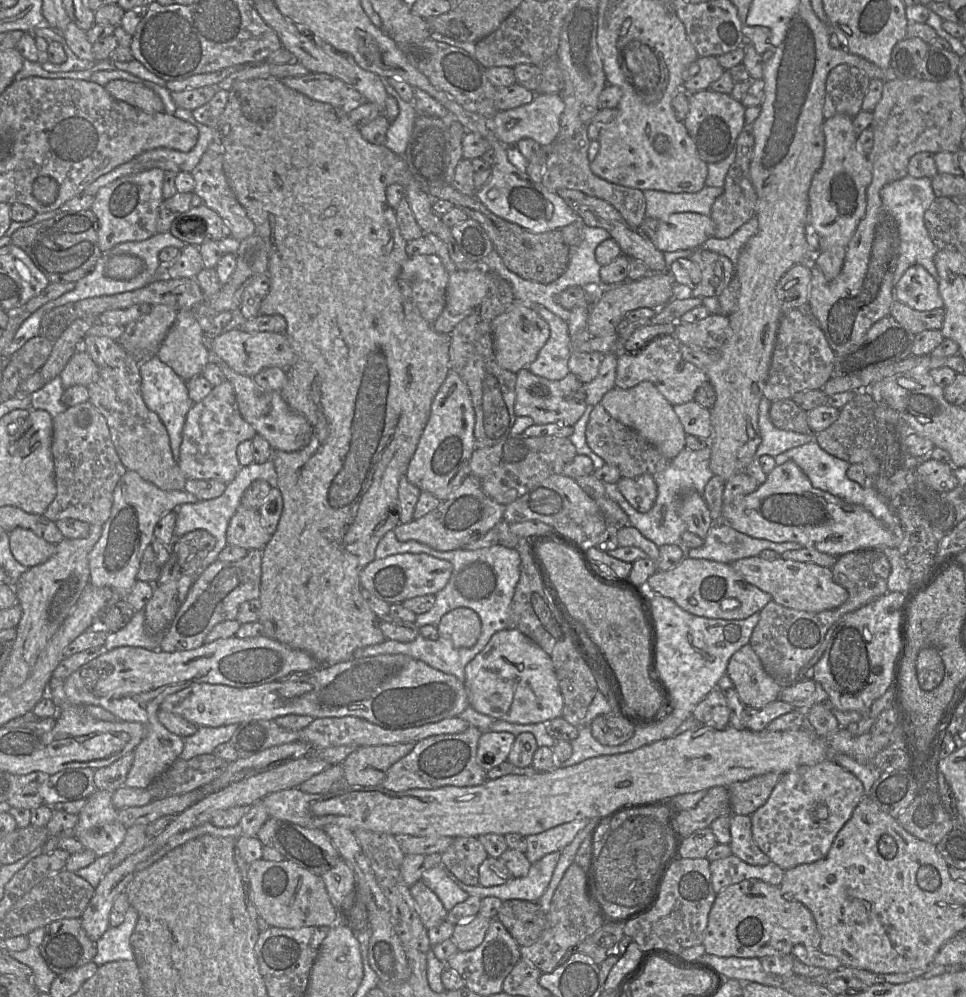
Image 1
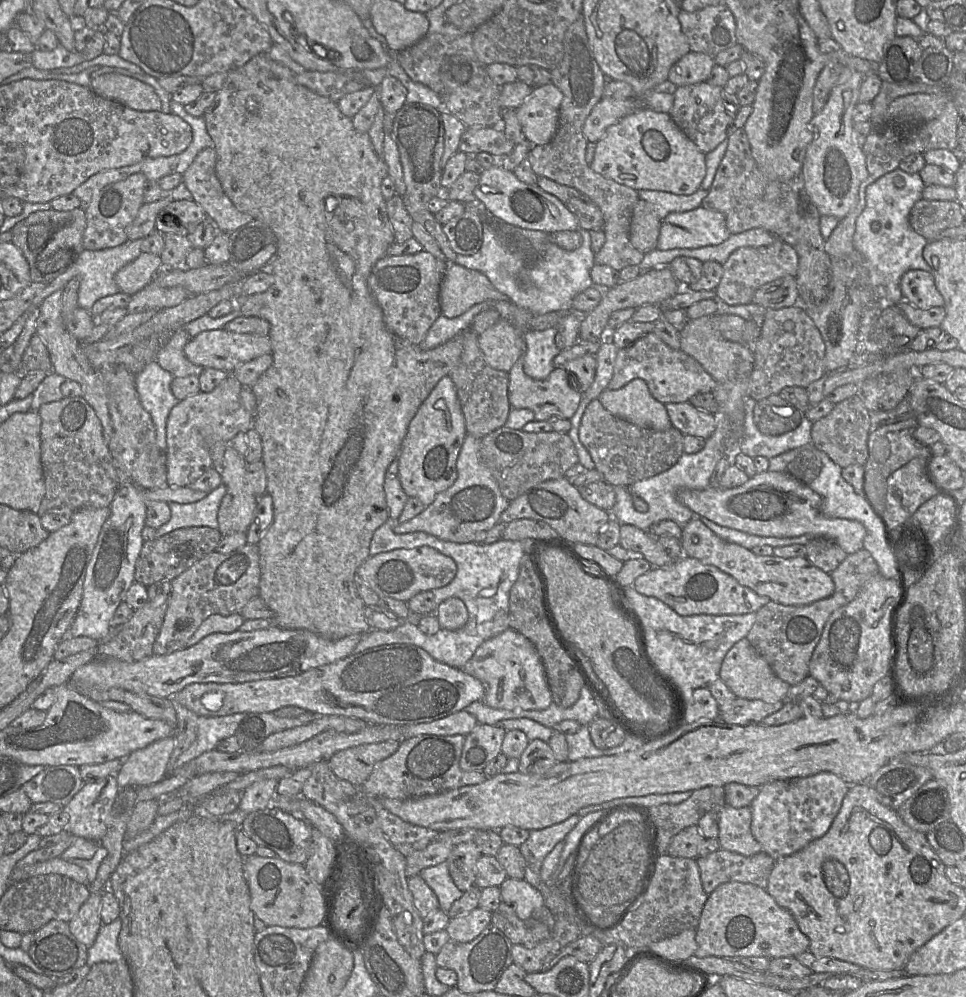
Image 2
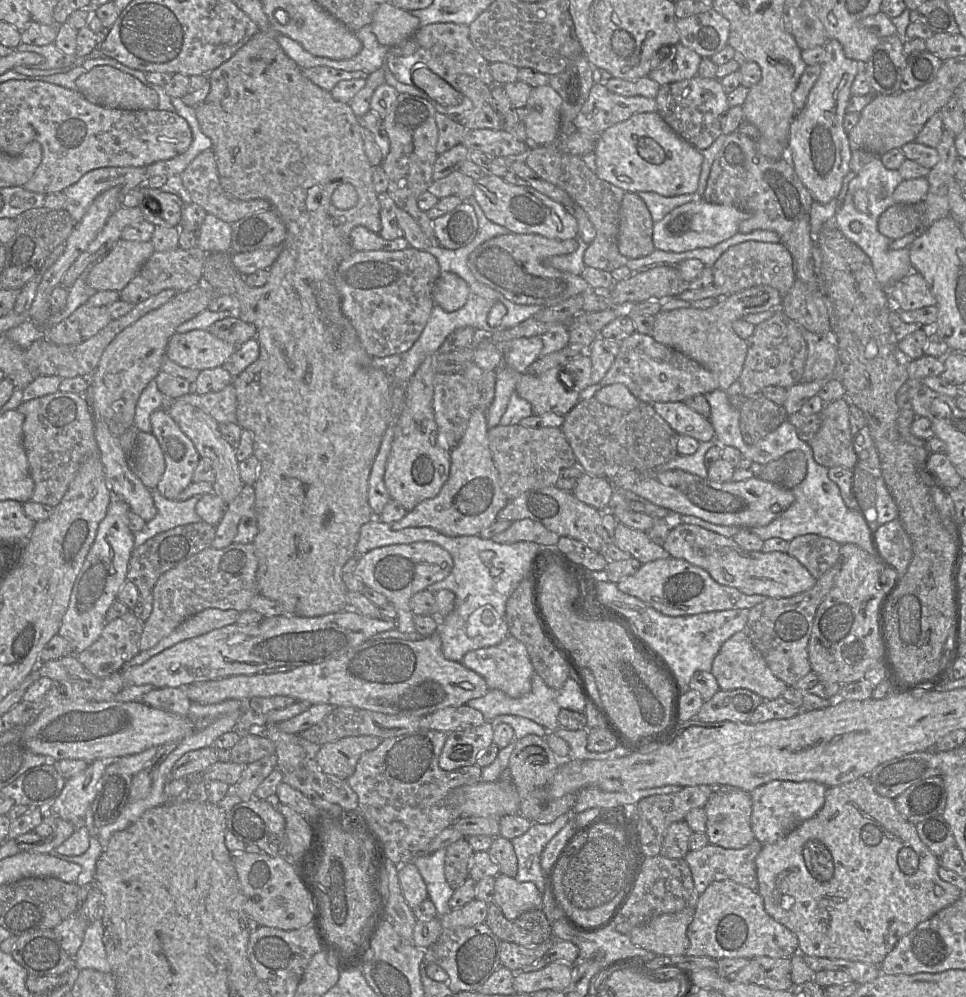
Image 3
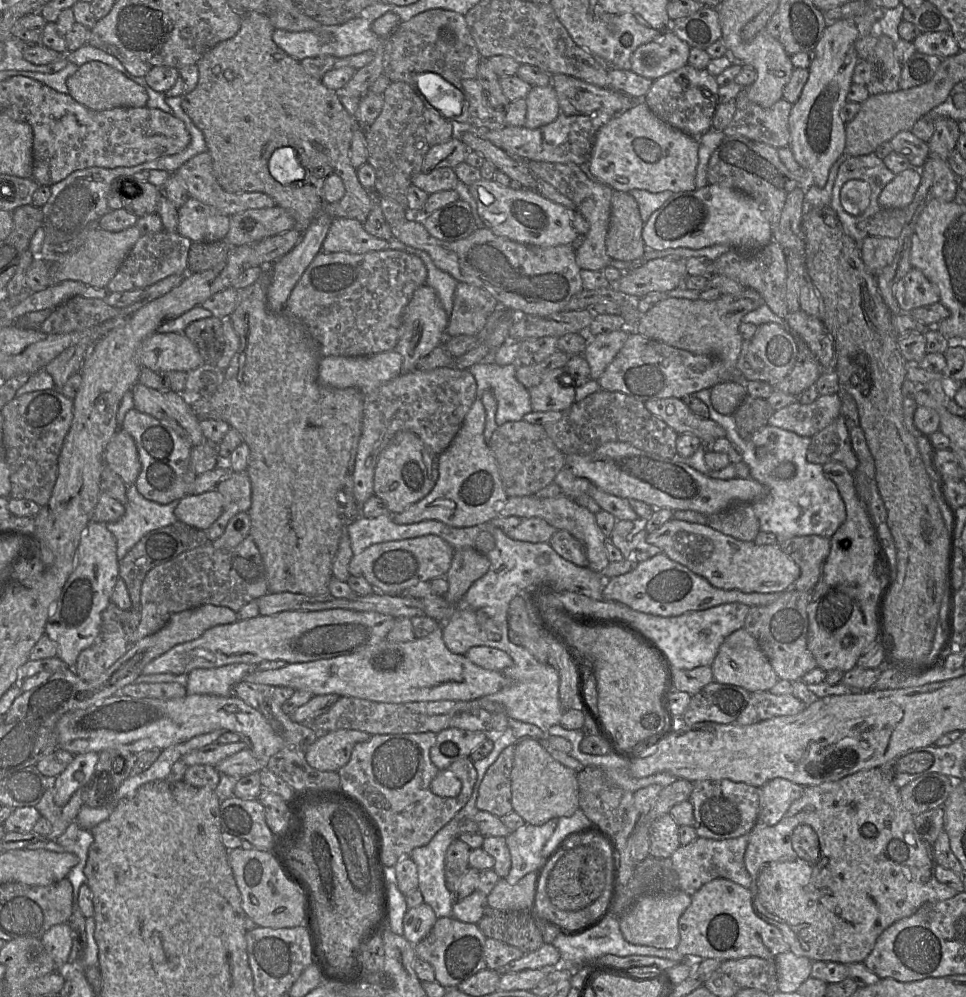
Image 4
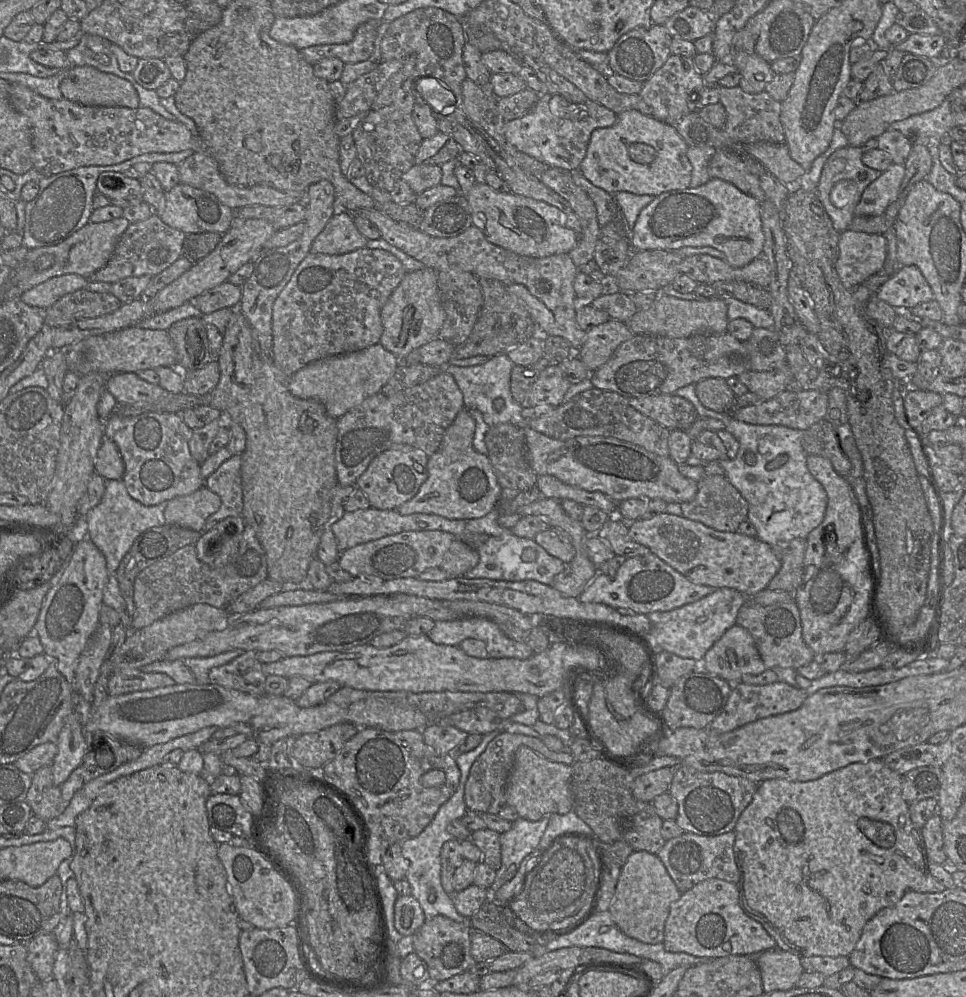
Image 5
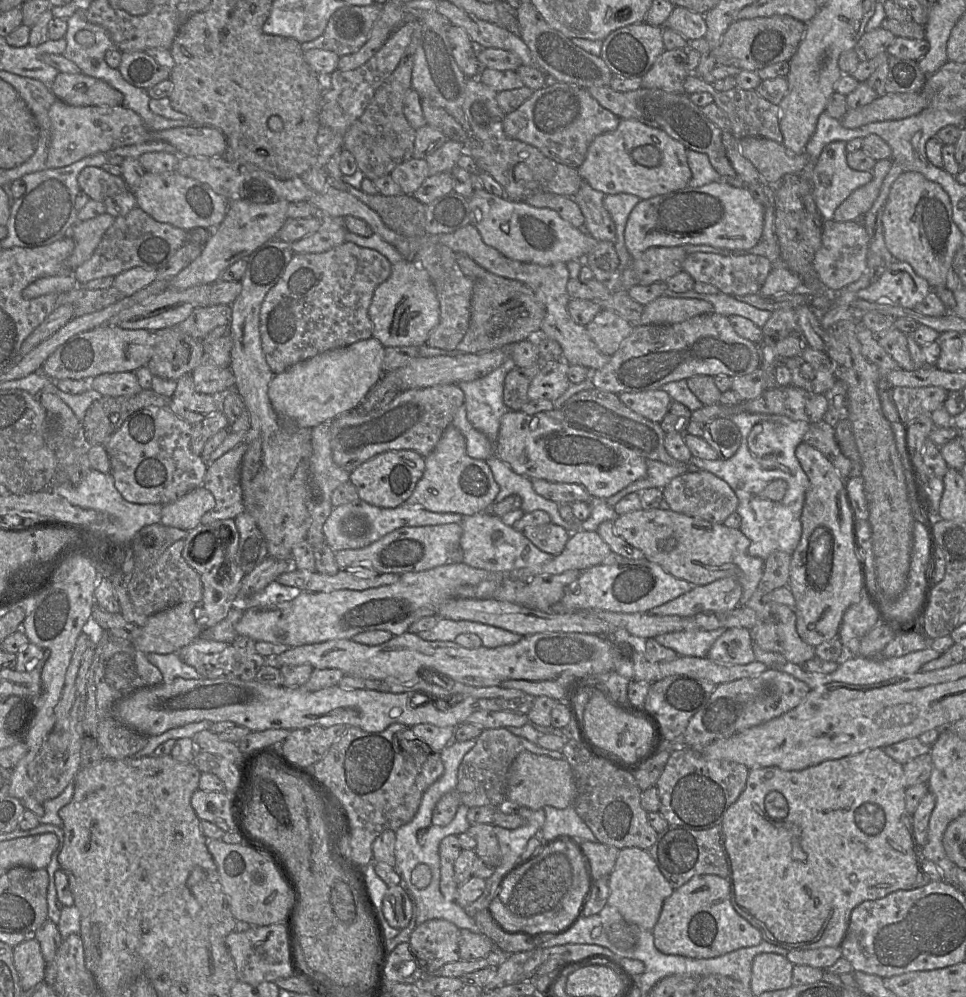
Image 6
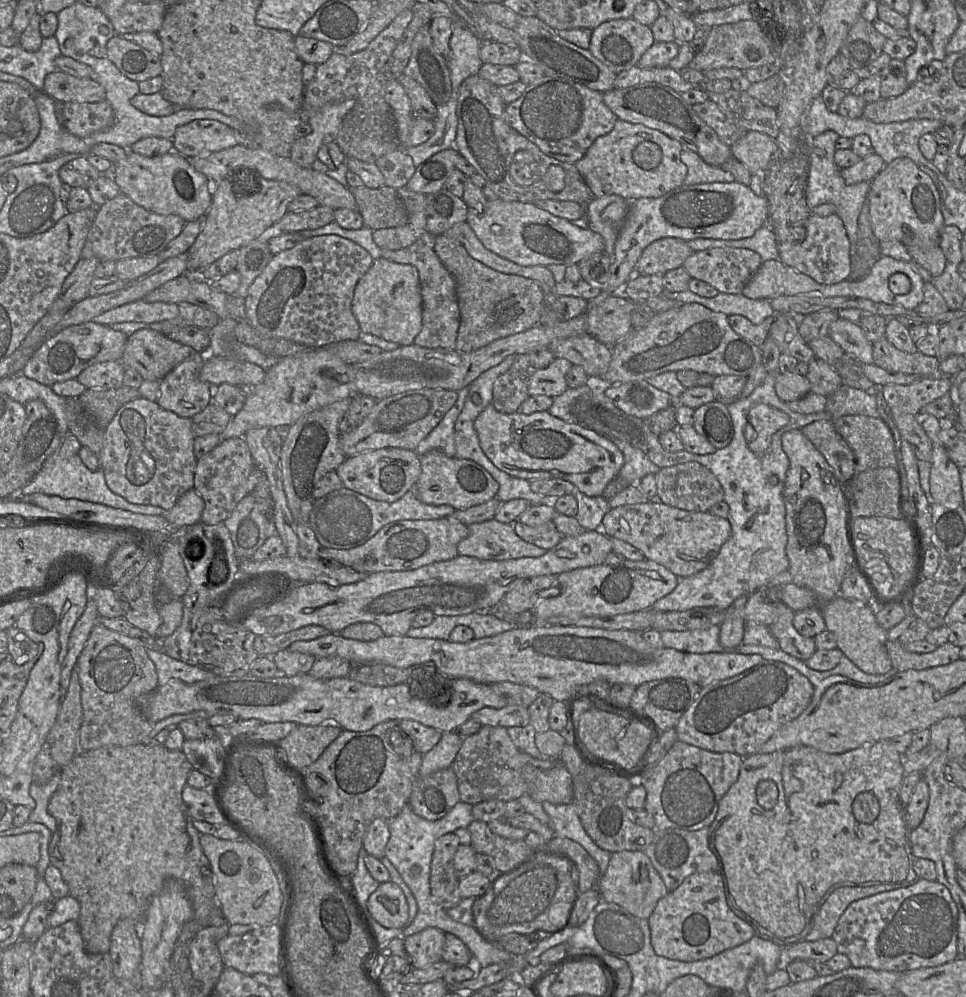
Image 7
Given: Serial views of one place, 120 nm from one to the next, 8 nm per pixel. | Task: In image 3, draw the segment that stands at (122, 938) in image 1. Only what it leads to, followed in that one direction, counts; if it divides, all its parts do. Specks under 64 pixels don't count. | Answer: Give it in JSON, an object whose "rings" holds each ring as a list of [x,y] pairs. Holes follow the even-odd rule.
{"rings":[[[102,921],[88,924],[83,943],[74,957],[77,969],[111,972],[111,966],[108,962],[103,942],[103,934],[104,927]]]}

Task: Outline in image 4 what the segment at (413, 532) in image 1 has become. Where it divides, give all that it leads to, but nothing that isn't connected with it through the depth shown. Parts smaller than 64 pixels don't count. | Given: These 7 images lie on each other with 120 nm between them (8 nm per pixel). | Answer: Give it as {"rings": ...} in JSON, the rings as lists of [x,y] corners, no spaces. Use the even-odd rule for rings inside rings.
{"rings":[[[476,396],[458,433],[438,455],[439,475],[435,486],[428,495],[403,512],[392,513],[395,523],[412,524],[437,520],[451,527],[464,528],[490,522],[498,516],[508,497],[503,489],[495,458],[484,438],[485,417],[482,400]]]}

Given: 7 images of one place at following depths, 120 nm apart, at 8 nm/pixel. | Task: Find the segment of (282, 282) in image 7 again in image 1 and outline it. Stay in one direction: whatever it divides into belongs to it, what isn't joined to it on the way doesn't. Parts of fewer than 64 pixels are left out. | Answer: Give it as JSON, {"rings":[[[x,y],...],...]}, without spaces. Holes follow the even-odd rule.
{"rings":[[[436,254],[410,256],[402,266],[398,277],[401,291],[429,323],[445,307],[449,274]]]}

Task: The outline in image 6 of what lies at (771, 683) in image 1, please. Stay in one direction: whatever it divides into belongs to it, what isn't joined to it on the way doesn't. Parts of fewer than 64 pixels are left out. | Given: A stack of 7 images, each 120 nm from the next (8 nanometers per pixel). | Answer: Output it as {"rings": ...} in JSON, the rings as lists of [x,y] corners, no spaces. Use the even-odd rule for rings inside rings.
{"rings":[[[744,627],[726,629],[706,657],[721,665],[744,665],[755,661],[750,630]]]}

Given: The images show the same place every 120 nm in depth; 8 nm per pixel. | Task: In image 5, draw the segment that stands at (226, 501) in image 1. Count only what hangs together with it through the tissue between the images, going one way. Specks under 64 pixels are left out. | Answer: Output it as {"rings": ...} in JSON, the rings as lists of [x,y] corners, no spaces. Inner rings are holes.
{"rings":[[[105,480],[105,493],[101,501],[83,517],[87,523],[87,538],[105,556],[109,575],[115,574],[139,535],[152,527],[166,524],[164,511],[167,505],[168,501],[164,501],[155,506],[145,506],[130,496],[123,480]]]}

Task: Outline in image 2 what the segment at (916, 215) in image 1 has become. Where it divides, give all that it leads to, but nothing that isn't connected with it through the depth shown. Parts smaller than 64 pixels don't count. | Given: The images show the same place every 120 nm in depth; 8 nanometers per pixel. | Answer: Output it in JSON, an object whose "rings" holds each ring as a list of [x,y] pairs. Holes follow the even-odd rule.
{"rings":[[[898,168],[866,189],[866,207],[857,218],[853,246],[866,263],[875,296],[881,304],[896,305],[902,299],[900,278],[905,272],[913,269],[931,272],[923,258],[928,240],[915,232],[909,223],[910,211],[922,199],[925,186],[919,173],[908,174]]]}

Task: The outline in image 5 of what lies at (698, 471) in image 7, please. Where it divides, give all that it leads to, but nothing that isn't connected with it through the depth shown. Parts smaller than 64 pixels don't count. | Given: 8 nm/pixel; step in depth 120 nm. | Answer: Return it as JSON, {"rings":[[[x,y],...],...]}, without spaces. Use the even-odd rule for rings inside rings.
{"rings":[[[706,475],[698,482],[695,497],[681,503],[682,516],[699,521],[719,531],[736,532],[741,522],[748,519],[748,502],[724,475]]]}

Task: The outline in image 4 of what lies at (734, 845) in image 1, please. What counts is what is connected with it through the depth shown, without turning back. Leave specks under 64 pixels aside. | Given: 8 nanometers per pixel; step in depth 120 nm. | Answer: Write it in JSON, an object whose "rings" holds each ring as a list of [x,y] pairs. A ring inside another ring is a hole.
{"rings":[[[728,779],[692,782],[689,800],[693,805],[694,828],[698,837],[725,840],[749,834],[757,822],[758,788]]]}

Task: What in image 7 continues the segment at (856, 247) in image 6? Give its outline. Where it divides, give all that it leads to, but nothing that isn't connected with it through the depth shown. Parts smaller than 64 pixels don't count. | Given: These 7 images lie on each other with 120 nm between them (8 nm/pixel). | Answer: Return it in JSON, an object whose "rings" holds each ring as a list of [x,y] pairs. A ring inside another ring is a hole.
{"rings":[[[836,213],[826,217],[811,214],[806,221],[805,239],[798,244],[779,244],[779,259],[820,284],[847,280],[851,272],[851,243],[842,219]]]}

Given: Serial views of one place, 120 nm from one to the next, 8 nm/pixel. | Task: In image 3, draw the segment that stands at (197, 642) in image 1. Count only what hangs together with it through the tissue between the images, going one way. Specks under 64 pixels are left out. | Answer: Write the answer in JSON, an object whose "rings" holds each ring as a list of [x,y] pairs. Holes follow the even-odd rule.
{"rings":[[[233,542],[222,549],[206,548],[163,573],[152,588],[153,608],[144,624],[139,642],[140,651],[154,647],[184,620],[205,609],[237,610],[240,613],[248,610],[251,600],[260,594],[257,571],[258,559],[253,543],[237,544]]]}

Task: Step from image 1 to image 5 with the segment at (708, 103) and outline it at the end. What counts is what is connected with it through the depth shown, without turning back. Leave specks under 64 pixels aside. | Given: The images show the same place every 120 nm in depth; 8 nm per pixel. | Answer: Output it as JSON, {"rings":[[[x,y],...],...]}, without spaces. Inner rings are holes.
{"rings":[[[671,54],[664,65],[643,83],[639,96],[650,107],[651,116],[673,126],[683,116],[701,108],[697,106],[697,100],[705,85],[703,75],[695,68],[693,58]]]}

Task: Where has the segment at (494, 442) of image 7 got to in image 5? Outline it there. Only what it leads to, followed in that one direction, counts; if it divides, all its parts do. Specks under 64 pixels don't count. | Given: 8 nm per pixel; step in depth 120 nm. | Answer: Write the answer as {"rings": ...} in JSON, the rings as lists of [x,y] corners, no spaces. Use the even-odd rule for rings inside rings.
{"rings":[[[528,422],[523,430],[527,458],[538,476],[551,475],[571,486],[591,492],[601,492],[616,504],[630,498],[662,499],[666,503],[681,504],[691,501],[697,493],[697,481],[683,476],[679,472],[679,465],[670,456],[663,457],[630,442],[611,437],[578,436],[567,440],[553,439],[529,427]]]}

